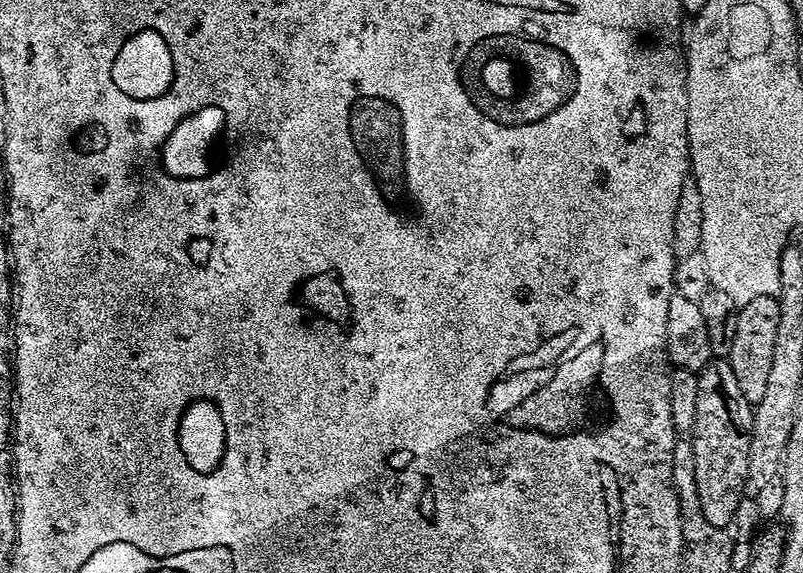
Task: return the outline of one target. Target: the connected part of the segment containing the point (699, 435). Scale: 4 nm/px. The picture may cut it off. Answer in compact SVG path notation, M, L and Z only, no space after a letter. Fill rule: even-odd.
M713 358L698 373L698 418L694 422L694 430L690 439L694 446L694 478L698 482L698 502L702 502L702 514L706 514L706 522L710 526L727 528L734 512L744 496L744 483L747 480L747 467L750 461L750 444L752 436L752 420L754 408L746 402L742 389L738 386L738 378L734 378L734 370L727 359Z

